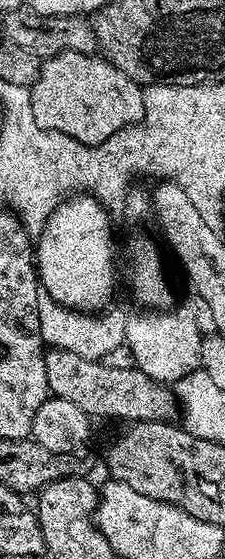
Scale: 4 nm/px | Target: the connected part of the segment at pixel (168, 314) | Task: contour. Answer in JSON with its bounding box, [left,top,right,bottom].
[125,309,204,381]

